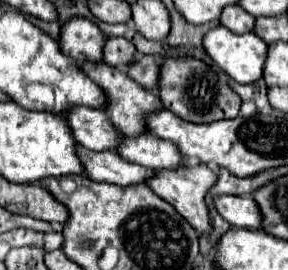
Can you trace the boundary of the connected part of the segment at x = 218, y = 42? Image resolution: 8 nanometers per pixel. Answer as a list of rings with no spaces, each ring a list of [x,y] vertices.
[[[218,26],[204,34],[204,52],[238,84],[252,84],[262,78],[262,62],[266,60],[268,44],[254,32],[232,34],[228,28]]]

